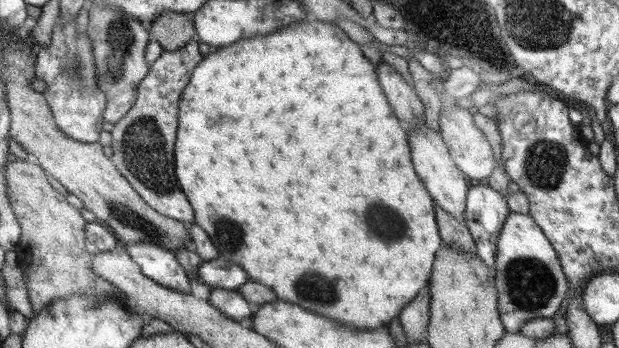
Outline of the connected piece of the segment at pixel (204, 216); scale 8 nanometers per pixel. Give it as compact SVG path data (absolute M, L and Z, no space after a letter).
M303 19L297 24L292 22L291 26L285 26L273 34L257 35L212 49L204 57L201 68L193 72L193 84L183 89L179 100L175 171L181 191L189 192L188 199L196 212L197 225L209 235L219 250L219 257L239 264L249 281L272 288L277 293L277 299L301 305L309 311L357 329L389 326L391 319L399 316L401 310L425 290L433 272L441 238L435 222L436 203L411 164L409 129L400 117L395 118L391 106L387 104L375 66L365 58L359 43L353 42L344 29L335 26L335 22L315 19Z

